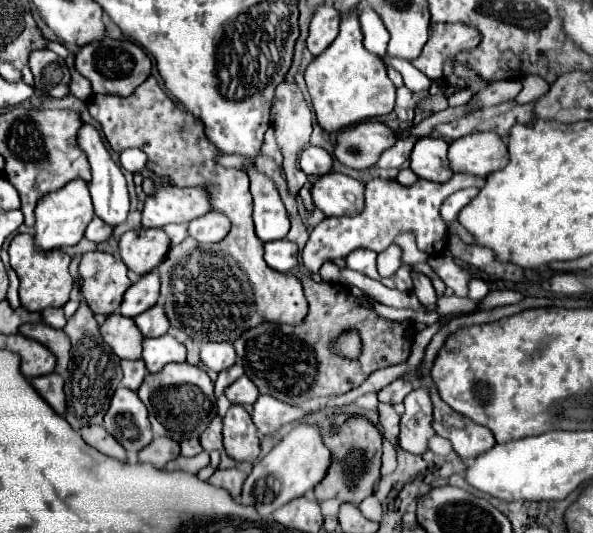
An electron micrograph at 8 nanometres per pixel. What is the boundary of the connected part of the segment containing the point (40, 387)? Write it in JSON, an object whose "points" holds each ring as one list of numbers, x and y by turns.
{"points":[[46,374,46,376,38,376,32,378,30,384,36,388,36,392,58,412,64,414,66,410,66,400,64,400,64,380,58,374]]}

